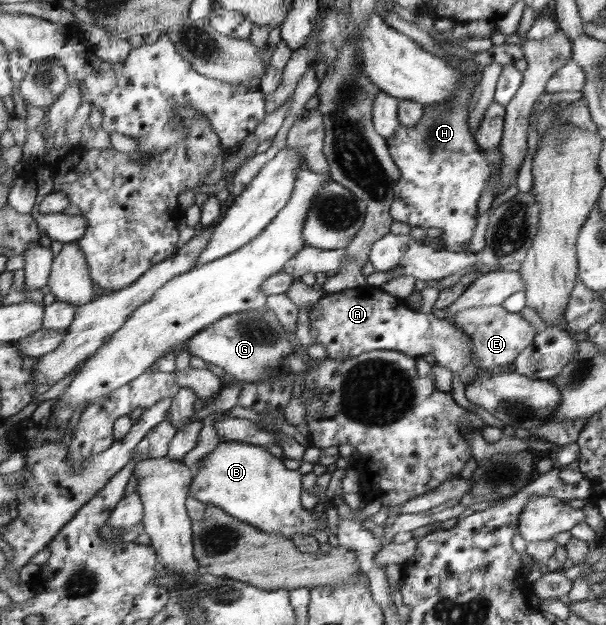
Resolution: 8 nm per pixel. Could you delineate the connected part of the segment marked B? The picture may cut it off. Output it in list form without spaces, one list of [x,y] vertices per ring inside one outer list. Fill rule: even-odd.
[[[219,442],[219,446],[209,452],[202,460],[201,467],[195,472],[195,477],[190,485],[190,497],[211,504],[227,511],[227,514],[235,518],[243,519],[251,523],[265,533],[277,533],[287,538],[295,536],[295,533],[313,535],[315,530],[323,530],[320,524],[323,518],[317,516],[315,509],[306,509],[300,500],[302,488],[302,474],[299,470],[287,470],[279,458],[272,456],[265,447],[252,446],[243,442]]]

